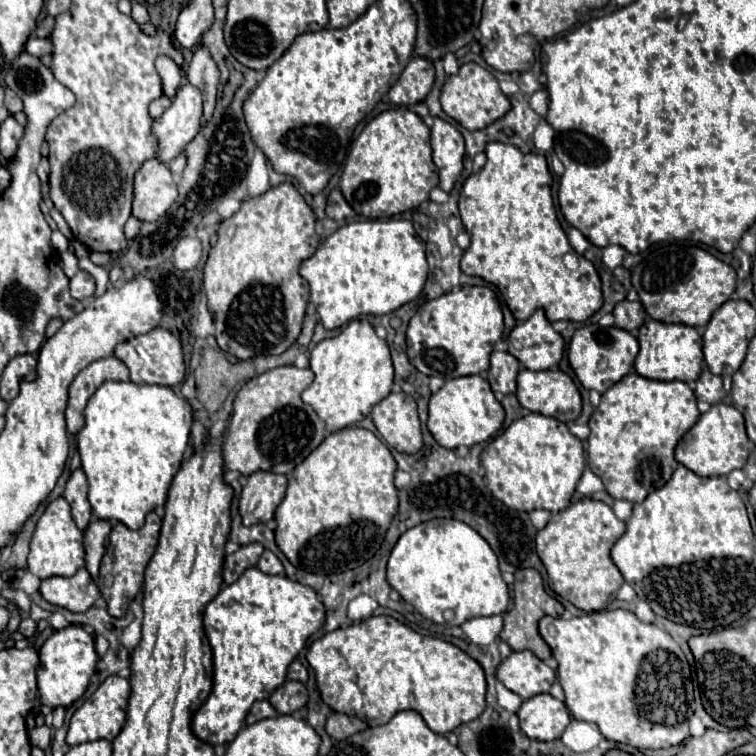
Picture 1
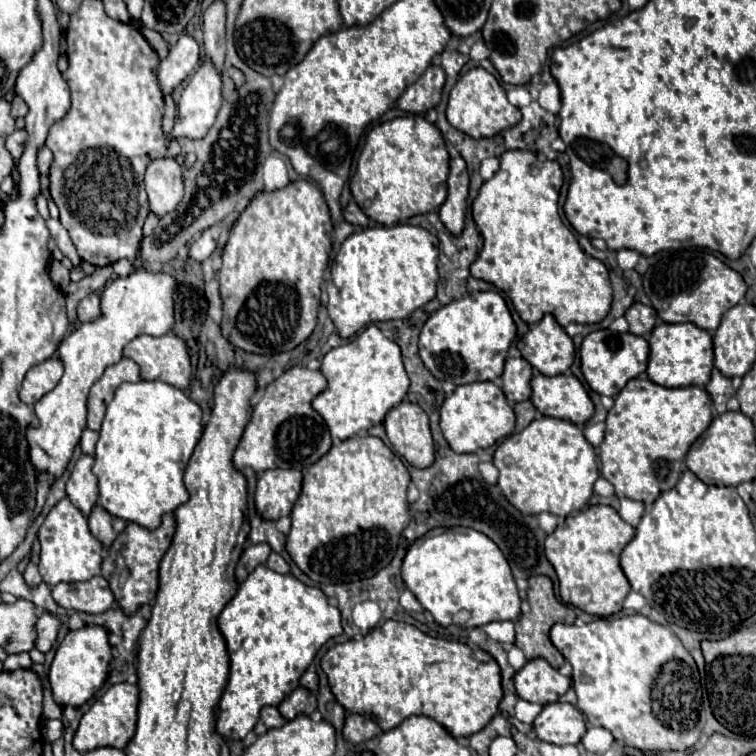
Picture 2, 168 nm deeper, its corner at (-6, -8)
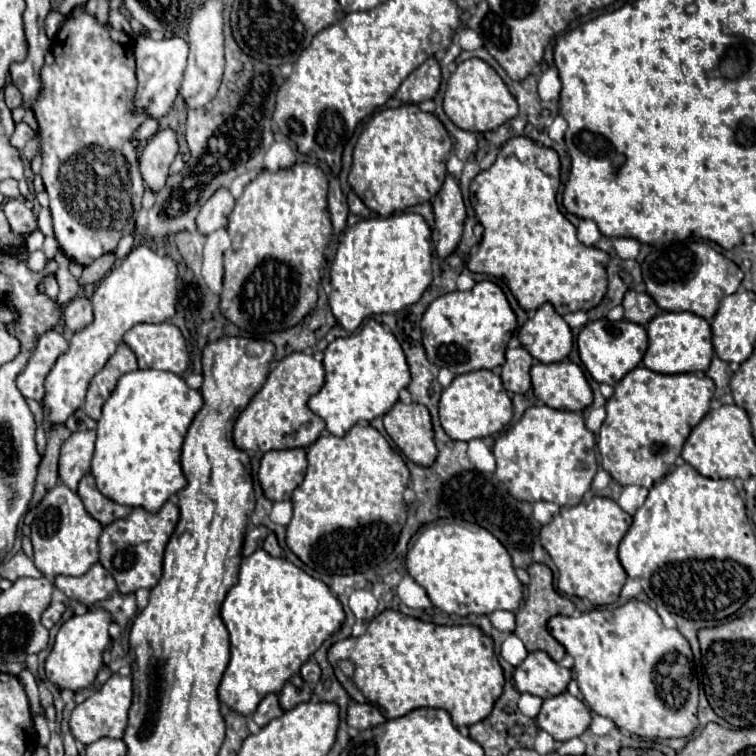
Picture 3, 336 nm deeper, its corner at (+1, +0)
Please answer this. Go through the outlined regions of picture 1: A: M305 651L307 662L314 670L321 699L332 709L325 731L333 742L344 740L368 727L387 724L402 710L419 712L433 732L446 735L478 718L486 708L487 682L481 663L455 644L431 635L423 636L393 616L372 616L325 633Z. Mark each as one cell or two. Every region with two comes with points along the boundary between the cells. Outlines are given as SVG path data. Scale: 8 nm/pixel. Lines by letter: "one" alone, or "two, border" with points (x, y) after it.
A: two, border (332, 711), (341, 711), (349, 715), (359, 716), (368, 726)

